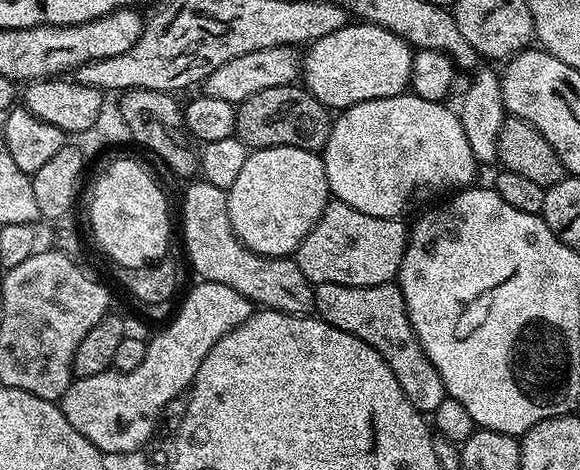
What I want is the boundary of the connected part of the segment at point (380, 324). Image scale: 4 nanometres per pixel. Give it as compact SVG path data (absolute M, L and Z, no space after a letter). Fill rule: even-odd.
M322 283L315 286L314 292L315 312L320 320L338 327L338 331L346 331L370 343L370 347L374 347L374 351L378 351L378 355L386 359L390 371L394 371L394 379L398 379L406 399L410 399L419 413L431 415L446 395L442 375L438 375L434 363L430 363L426 351L422 351L418 343L399 284L350 287L338 283Z

